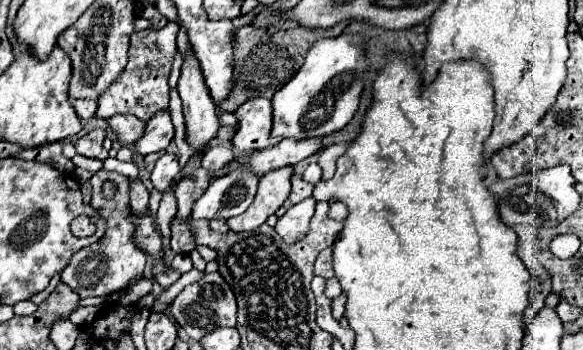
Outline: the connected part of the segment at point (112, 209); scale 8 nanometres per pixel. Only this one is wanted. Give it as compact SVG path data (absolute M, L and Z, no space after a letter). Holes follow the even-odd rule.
M98 170L94 174L94 178L90 180L94 194L92 194L92 206L100 210L100 214L108 220L108 232L104 236L104 240L82 248L80 252L76 252L68 264L68 268L62 272L62 282L68 284L80 298L88 298L88 296L110 296L114 292L126 290L130 286L132 280L140 278L146 266L146 256L142 254L142 250L136 248L136 244L132 242L132 234L134 234L134 226L130 224L130 206L128 206L128 178L118 174L118 172L106 172L106 170ZM104 182L114 182L116 184L116 196L112 200L104 200L100 190Z

